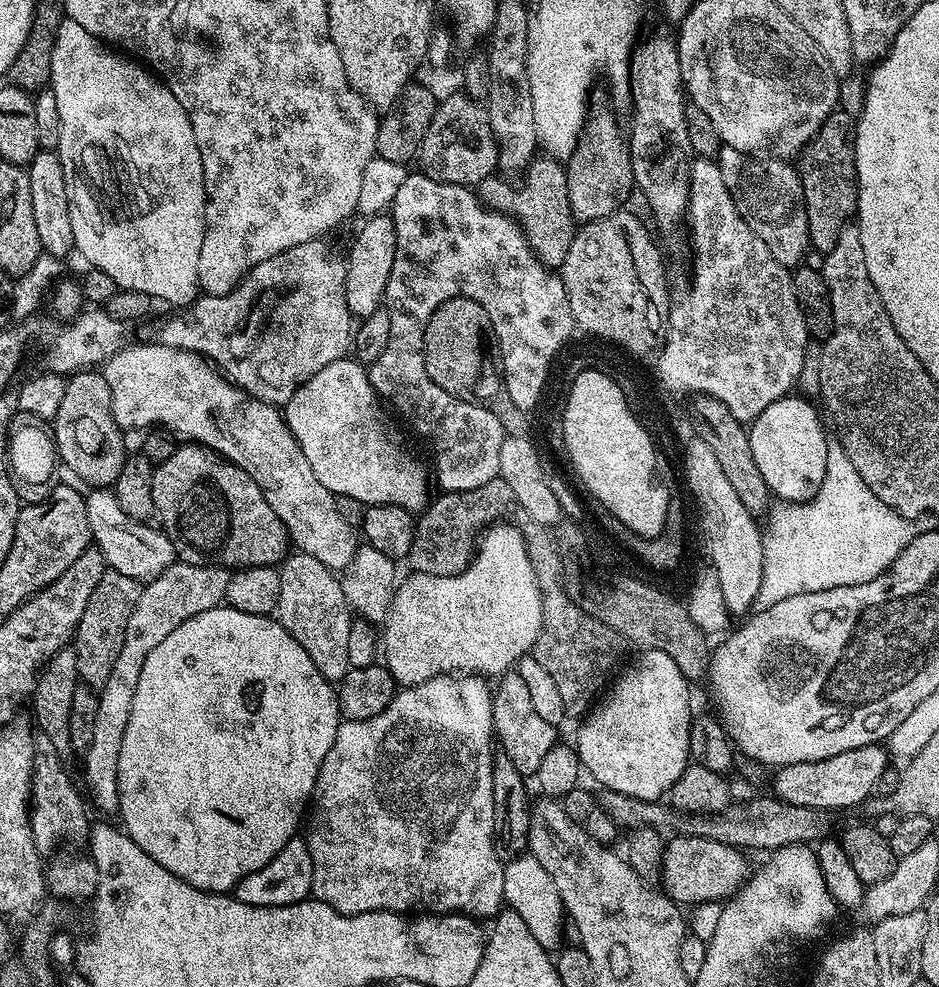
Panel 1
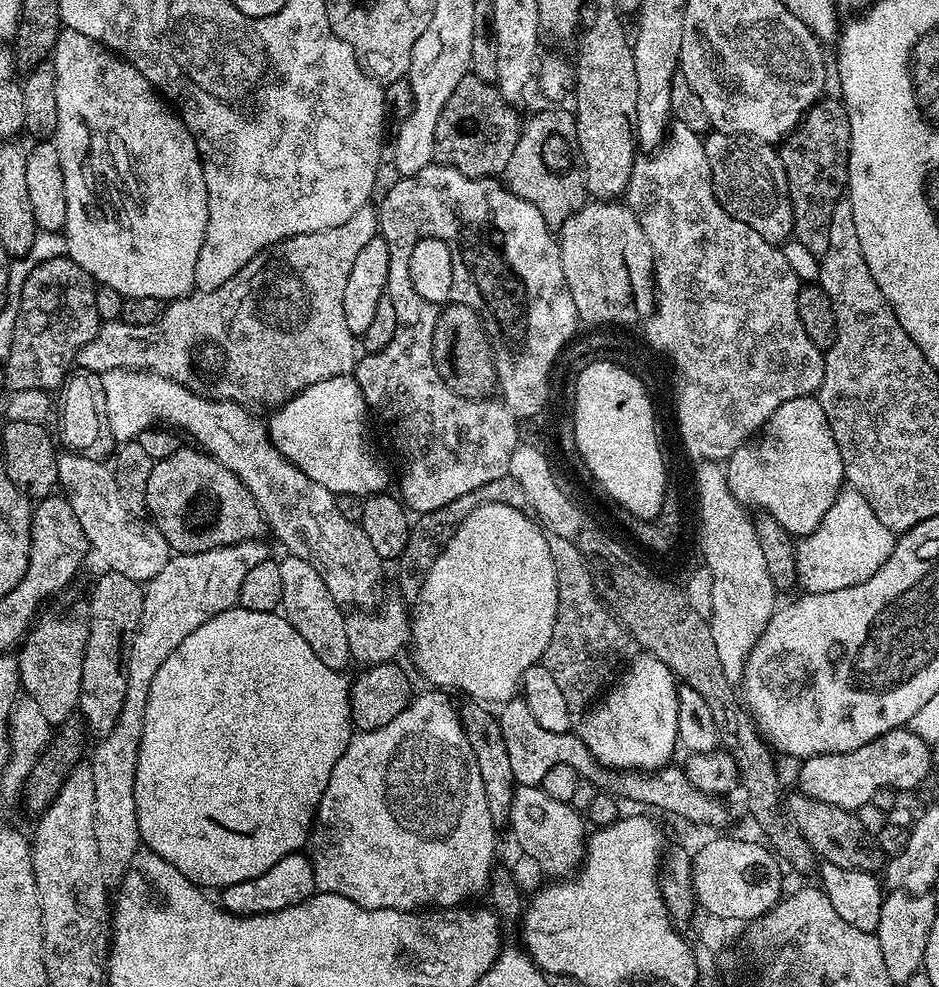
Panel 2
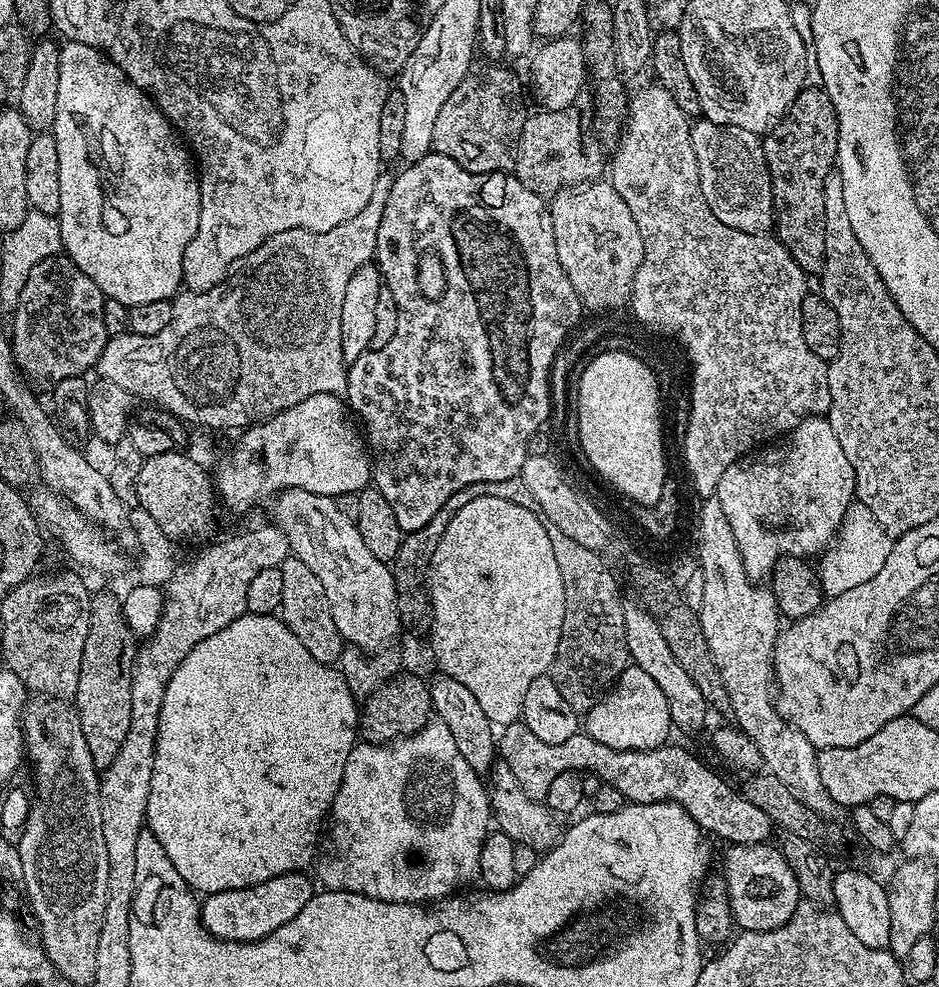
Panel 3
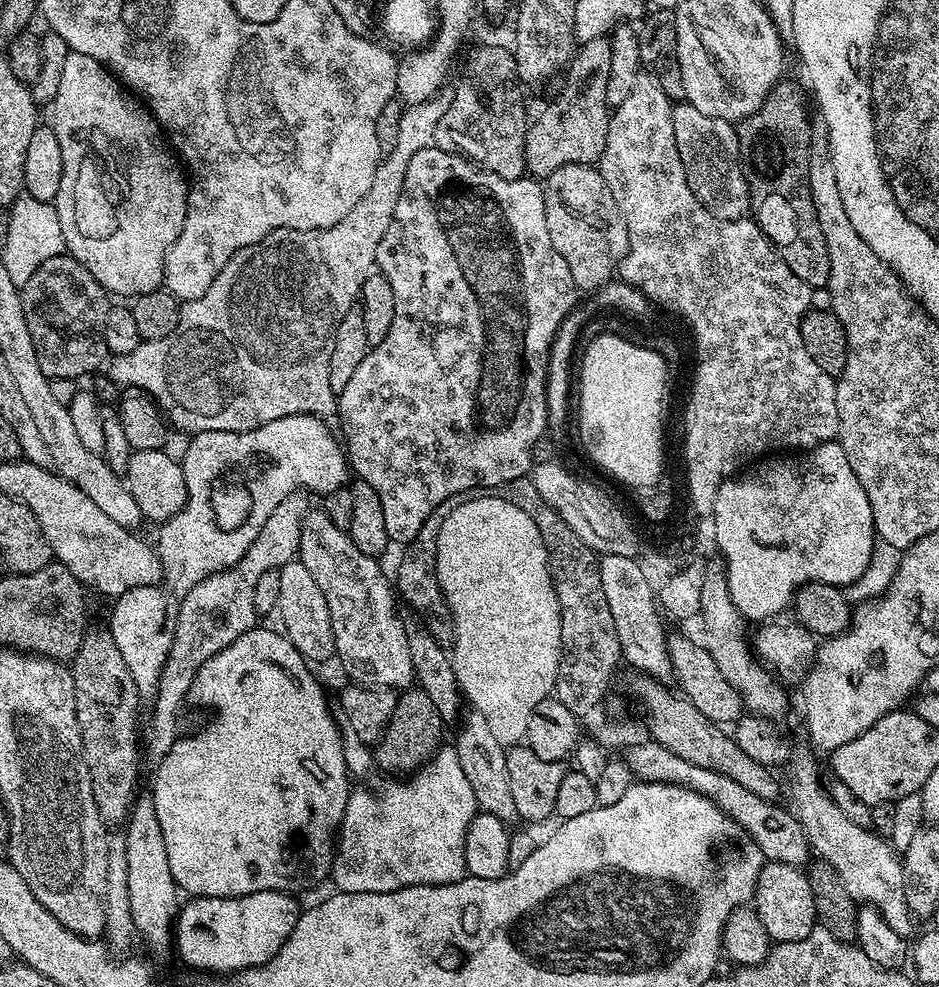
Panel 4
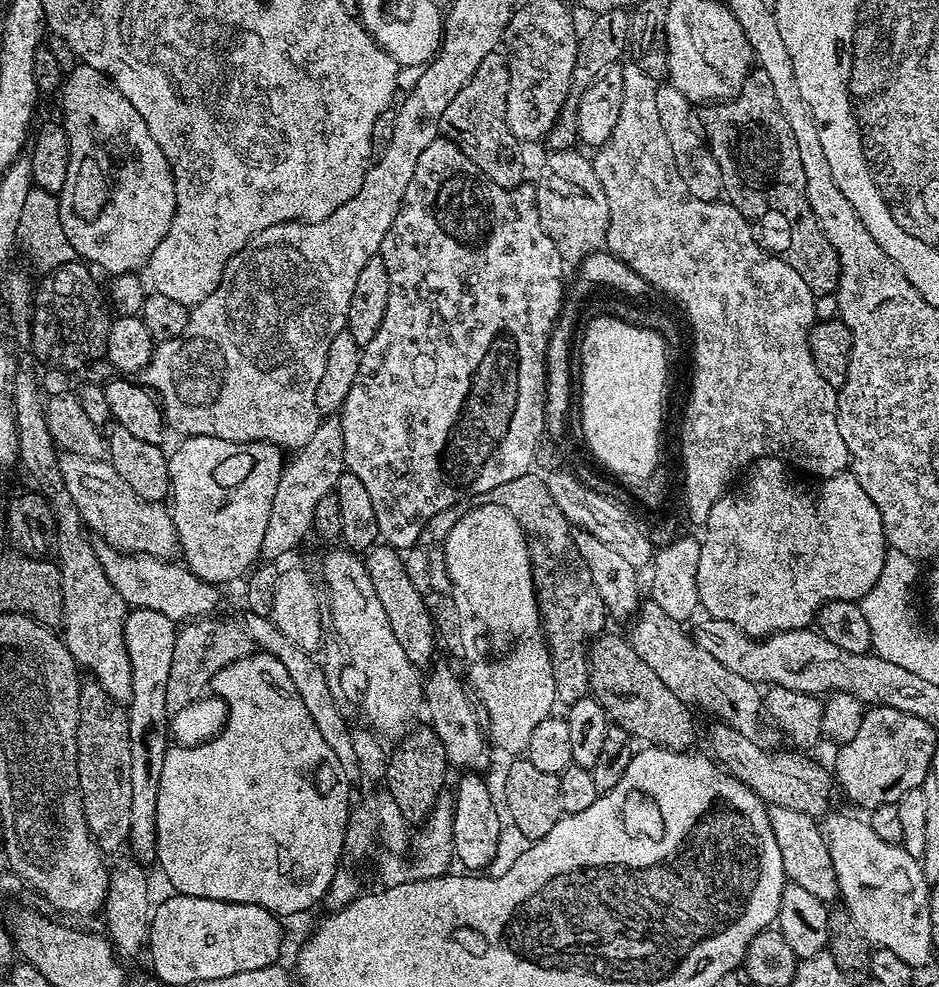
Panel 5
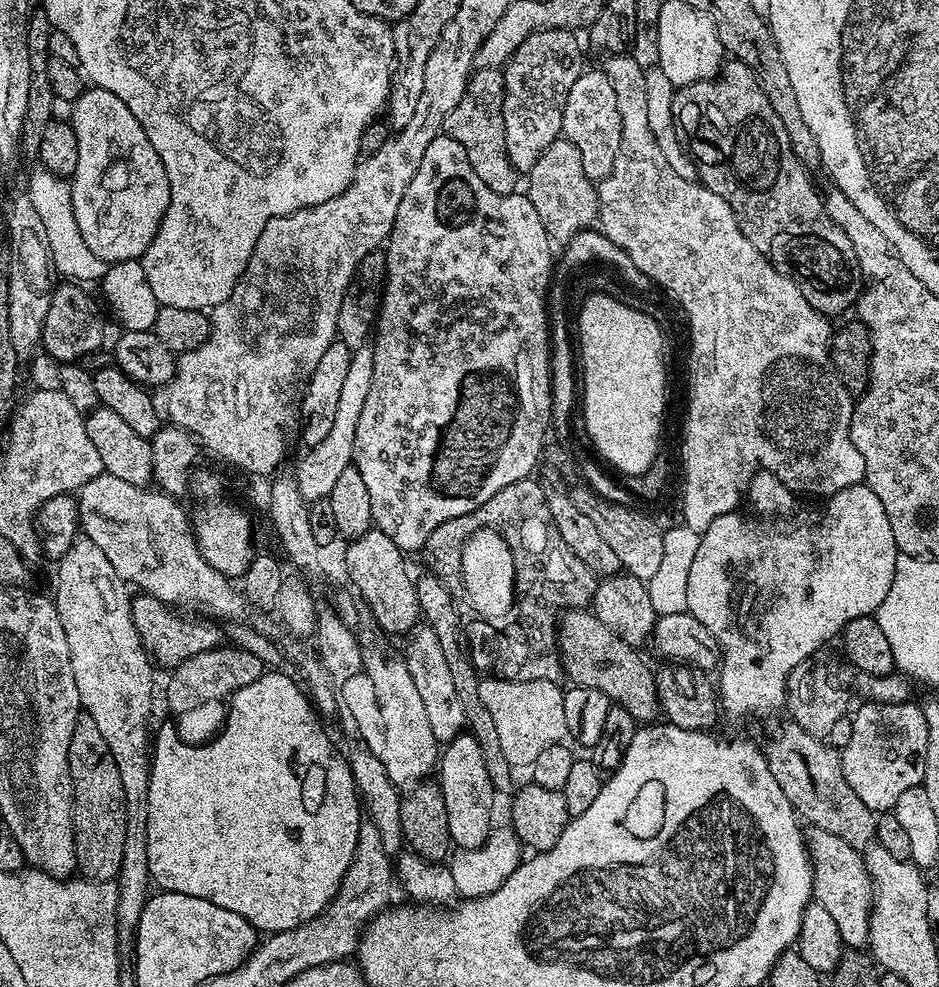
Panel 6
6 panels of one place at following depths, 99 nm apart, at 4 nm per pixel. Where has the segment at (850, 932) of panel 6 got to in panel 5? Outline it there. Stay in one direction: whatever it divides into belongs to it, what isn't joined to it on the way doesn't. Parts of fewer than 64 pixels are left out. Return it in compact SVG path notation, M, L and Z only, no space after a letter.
M777 804L768 808L768 819L772 821L774 838L782 854L785 877L791 883L802 886L802 890L814 894L814 898L825 902L832 902L832 899L835 901L840 886L834 872L834 862L830 862L830 850L826 846L823 827L807 812L790 810Z

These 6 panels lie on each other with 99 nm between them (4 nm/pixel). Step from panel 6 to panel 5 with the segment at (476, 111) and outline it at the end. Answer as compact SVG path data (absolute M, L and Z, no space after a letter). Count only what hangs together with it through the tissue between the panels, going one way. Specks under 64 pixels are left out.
M500 50L486 54L486 58L482 58L482 66L478 66L470 82L454 94L440 119L440 136L458 145L462 154L478 166L485 178L503 188L515 188L525 179L521 145L506 120L506 94L509 90L507 55Z

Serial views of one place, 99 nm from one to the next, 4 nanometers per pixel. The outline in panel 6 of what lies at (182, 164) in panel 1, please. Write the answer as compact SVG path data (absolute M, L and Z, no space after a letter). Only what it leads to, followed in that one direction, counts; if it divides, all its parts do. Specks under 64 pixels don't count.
M85 87L71 108L70 123L78 137L78 166L70 183L74 222L78 222L78 230L82 230L82 242L109 265L122 260L140 260L166 214L166 206L170 206L170 178L166 166L162 166L158 150L150 146L150 138L146 138L146 130L142 130L138 118L134 118L126 102L110 94L110 90Z

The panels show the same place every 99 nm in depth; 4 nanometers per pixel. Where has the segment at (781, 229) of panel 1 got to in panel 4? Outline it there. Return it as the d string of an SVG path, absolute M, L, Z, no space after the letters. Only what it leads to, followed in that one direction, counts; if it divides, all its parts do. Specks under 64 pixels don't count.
M676 102L672 106L674 138L678 154L684 163L690 190L702 202L702 206L719 220L739 220L750 212L750 180L744 177L736 159L742 156L740 133L730 120L702 114L698 106Z

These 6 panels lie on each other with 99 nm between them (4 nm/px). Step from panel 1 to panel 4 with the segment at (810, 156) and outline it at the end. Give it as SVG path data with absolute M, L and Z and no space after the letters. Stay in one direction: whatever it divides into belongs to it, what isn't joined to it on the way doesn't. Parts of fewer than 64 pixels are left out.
M781 82L772 89L772 93L762 102L754 114L747 116L739 125L740 147L746 150L746 156L752 159L754 176L754 219L770 243L776 245L778 254L813 290L824 290L830 278L830 250L826 250L826 238L822 238L822 226L814 210L808 181L808 147L812 144L813 125L808 124L808 108L800 97L798 89L787 82Z

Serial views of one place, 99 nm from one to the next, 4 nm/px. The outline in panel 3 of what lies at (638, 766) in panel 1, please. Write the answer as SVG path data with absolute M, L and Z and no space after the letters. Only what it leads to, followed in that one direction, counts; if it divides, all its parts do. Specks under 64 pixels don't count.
M629 666L622 670L616 683L583 717L582 728L590 738L594 738L594 742L602 742L602 746L614 746L614 750L645 752L661 747L669 739L668 731L672 732L674 727L666 694L662 694L658 682L654 682L646 670Z

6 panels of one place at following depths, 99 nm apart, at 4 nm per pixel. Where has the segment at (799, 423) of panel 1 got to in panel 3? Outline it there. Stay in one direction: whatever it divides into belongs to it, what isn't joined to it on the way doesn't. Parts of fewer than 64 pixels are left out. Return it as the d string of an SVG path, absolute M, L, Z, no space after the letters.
M827 415L808 416L797 428L787 433L780 443L761 447L726 466L726 474L718 478L714 493L715 500L722 506L722 514L726 514L726 522L730 522L734 542L738 542L748 579L753 582L763 581L763 576L764 579L771 577L772 567L783 556L819 557L839 532L842 518L854 503L856 494L854 466L850 466Z

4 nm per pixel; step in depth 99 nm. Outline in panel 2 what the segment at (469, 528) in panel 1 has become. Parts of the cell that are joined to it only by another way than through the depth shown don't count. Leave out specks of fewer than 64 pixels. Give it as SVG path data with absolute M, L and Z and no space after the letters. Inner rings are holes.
M506 475L486 483L479 487L478 490L471 491L470 494L462 494L461 497L447 503L446 506L439 507L438 510L417 515L410 526L406 550L402 550L398 561L398 567L400 567L400 585L398 585L398 591L401 597L408 598L408 595L412 595L412 598L419 597L420 587L424 581L423 575L420 574L430 570L430 566L436 561L441 550L448 544L452 533L452 526L466 519L474 509L480 505L504 504L522 510L527 507L527 502L528 499L526 498L526 494L523 493L522 486L512 476ZM450 523L452 523L451 526ZM412 571L416 571L417 576L412 576Z

